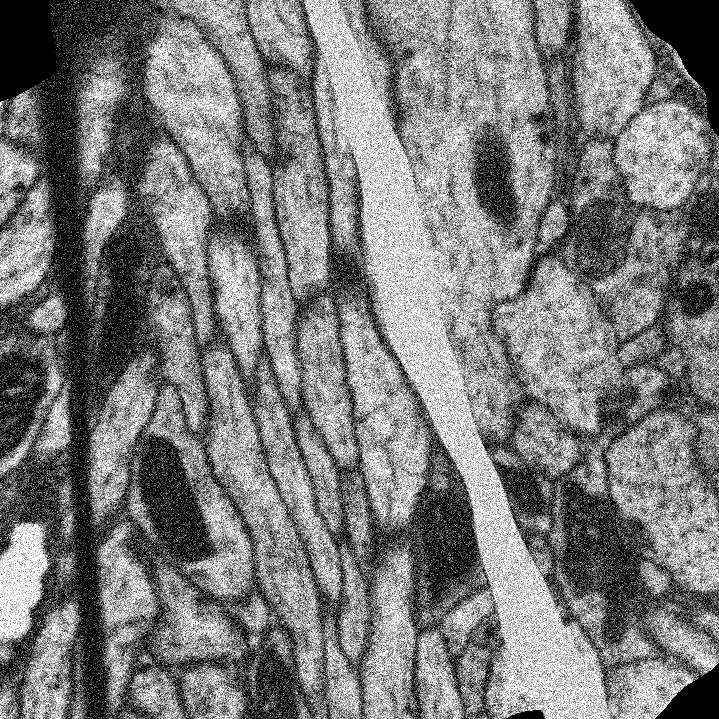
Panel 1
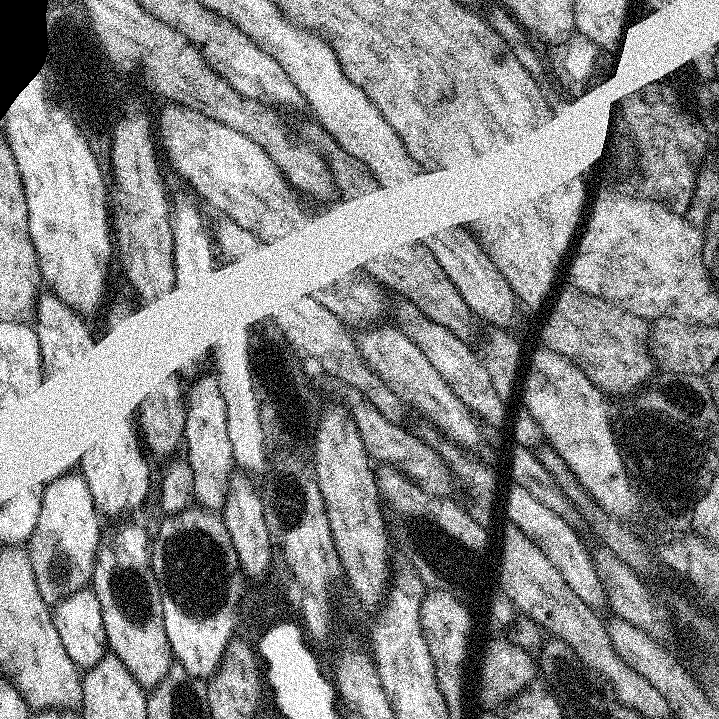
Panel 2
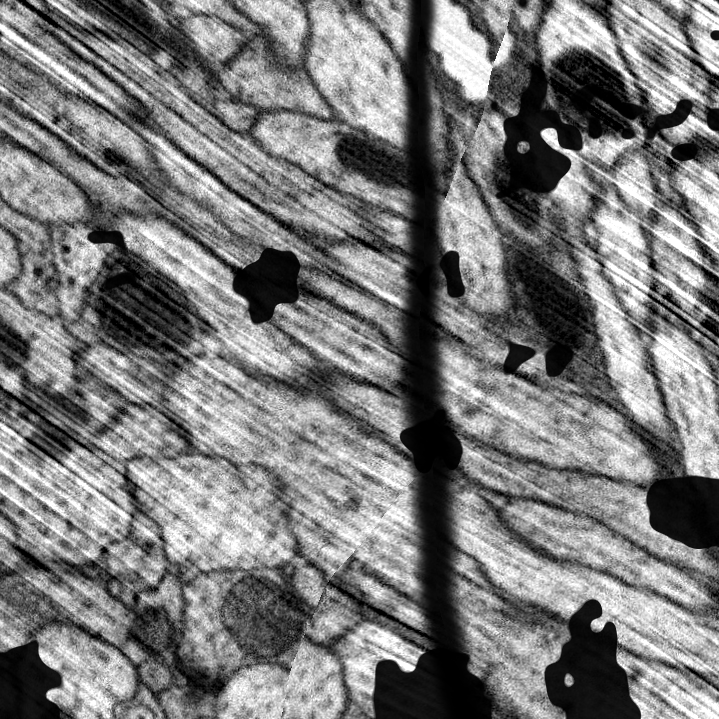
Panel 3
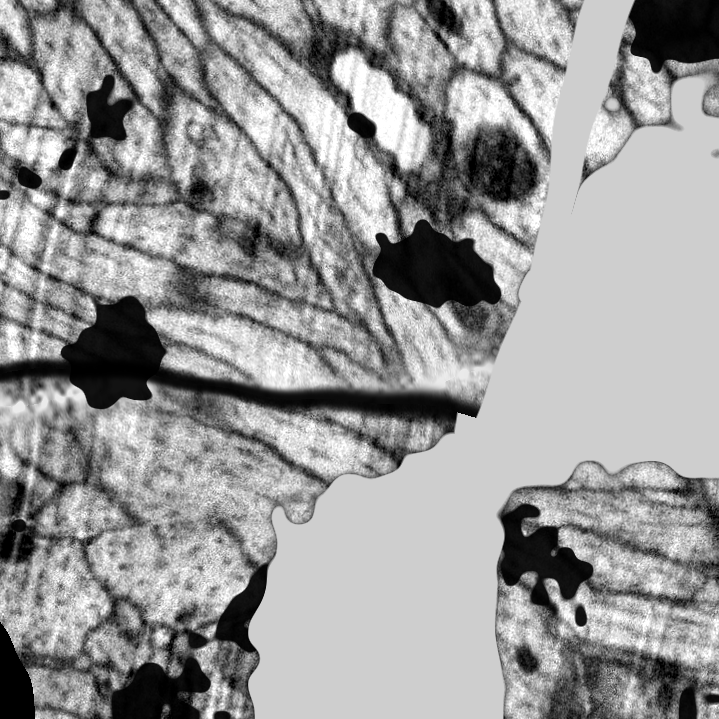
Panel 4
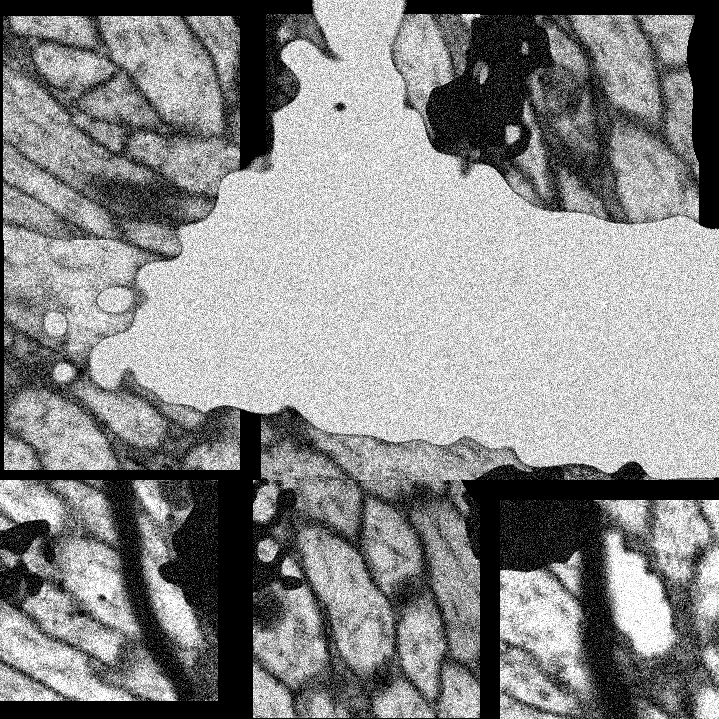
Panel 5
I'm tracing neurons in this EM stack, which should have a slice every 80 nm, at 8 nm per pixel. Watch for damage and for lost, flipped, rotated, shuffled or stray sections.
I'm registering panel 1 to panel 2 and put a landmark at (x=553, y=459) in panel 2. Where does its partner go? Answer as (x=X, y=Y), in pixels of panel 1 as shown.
(x=361, y=507)

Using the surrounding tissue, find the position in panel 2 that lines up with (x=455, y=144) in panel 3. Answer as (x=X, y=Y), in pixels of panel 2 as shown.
(x=308, y=559)

